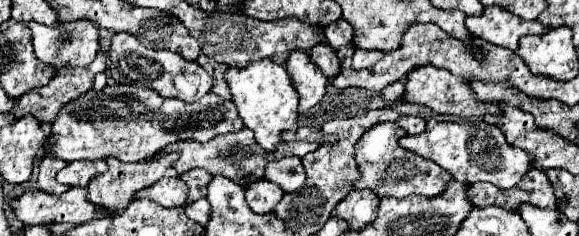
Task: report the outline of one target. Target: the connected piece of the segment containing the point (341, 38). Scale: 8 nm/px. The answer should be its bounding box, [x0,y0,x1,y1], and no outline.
[325,19,353,49]

